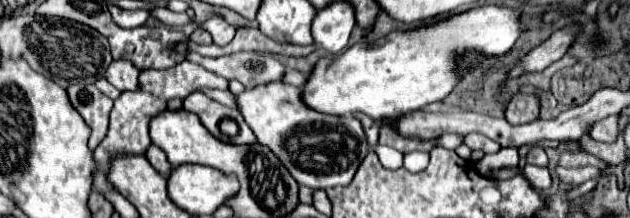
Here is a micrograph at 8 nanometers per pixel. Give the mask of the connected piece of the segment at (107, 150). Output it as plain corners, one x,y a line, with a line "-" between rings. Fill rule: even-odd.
182,62
166,70
142,70
140,72
140,90
136,92
122,92
120,98
114,102
114,108
110,112
110,128
102,144
94,152
94,160
102,172
110,170
110,160
118,152
130,152
130,154
144,154
148,146
152,144
148,136
148,122
152,116
162,112
166,108
166,102
170,98
186,98
192,94
196,88
208,86
208,88
220,88
228,90
228,80
224,76
208,72
206,68
192,64
192,62

